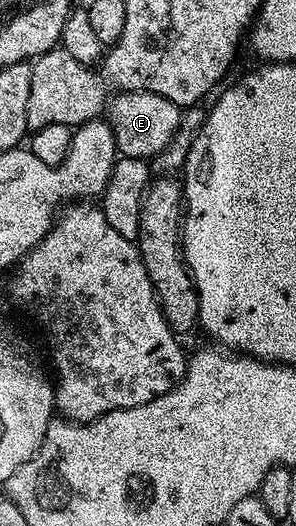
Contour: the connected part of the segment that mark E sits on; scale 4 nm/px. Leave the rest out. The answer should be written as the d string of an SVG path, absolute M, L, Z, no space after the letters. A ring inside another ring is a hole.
M118 91L115 96L115 99L113 96L109 100L104 115L114 134L114 146L117 154L119 156L128 155L147 161L153 160L153 155L160 154L173 141L183 112L172 101L168 101L168 97L160 97L156 93L148 93L147 91Z

